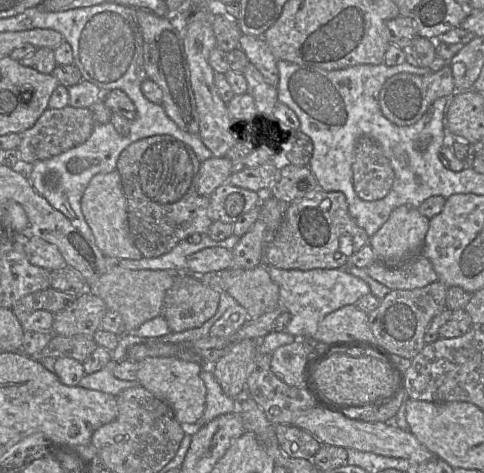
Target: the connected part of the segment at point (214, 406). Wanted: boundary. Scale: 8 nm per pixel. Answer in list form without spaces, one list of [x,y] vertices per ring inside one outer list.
[[[204,363],[200,372],[200,378],[206,386],[206,401],[203,415],[193,425],[181,424],[185,434],[190,434],[191,436],[216,417],[238,411],[235,399],[230,398],[223,392],[213,376],[211,367],[204,366]]]

